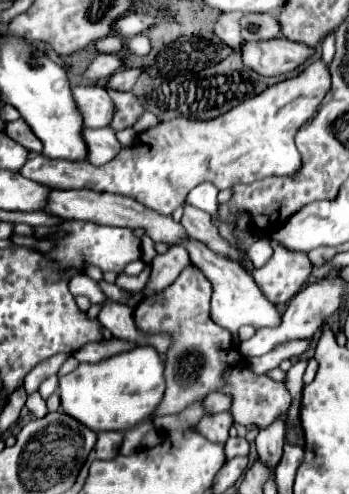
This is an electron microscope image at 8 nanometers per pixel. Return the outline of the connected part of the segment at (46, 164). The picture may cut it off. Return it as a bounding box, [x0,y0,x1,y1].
[21,60,329,214]

